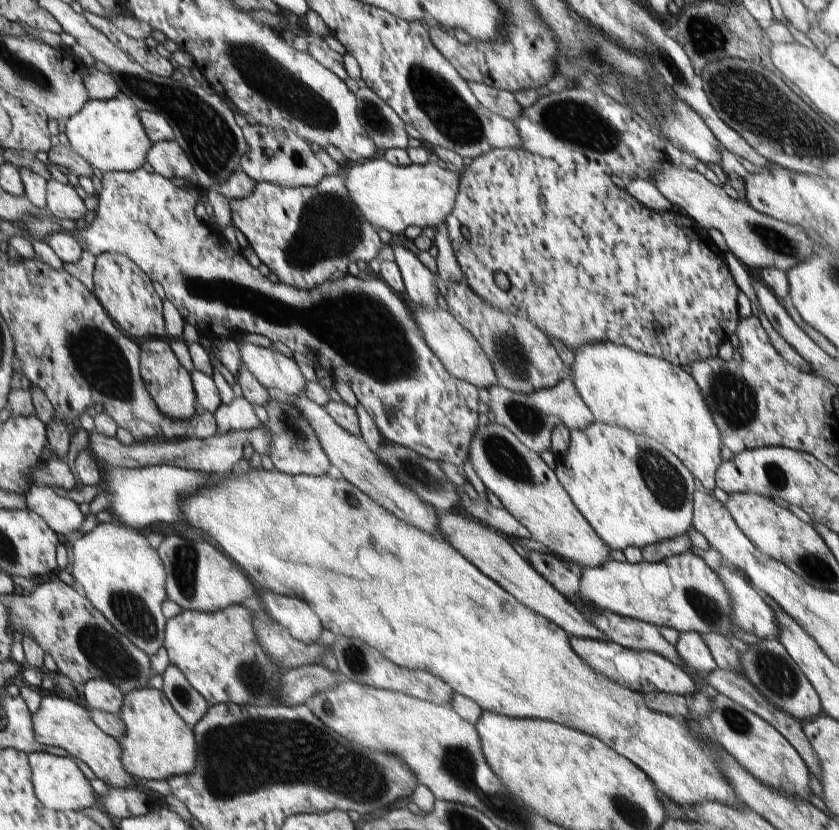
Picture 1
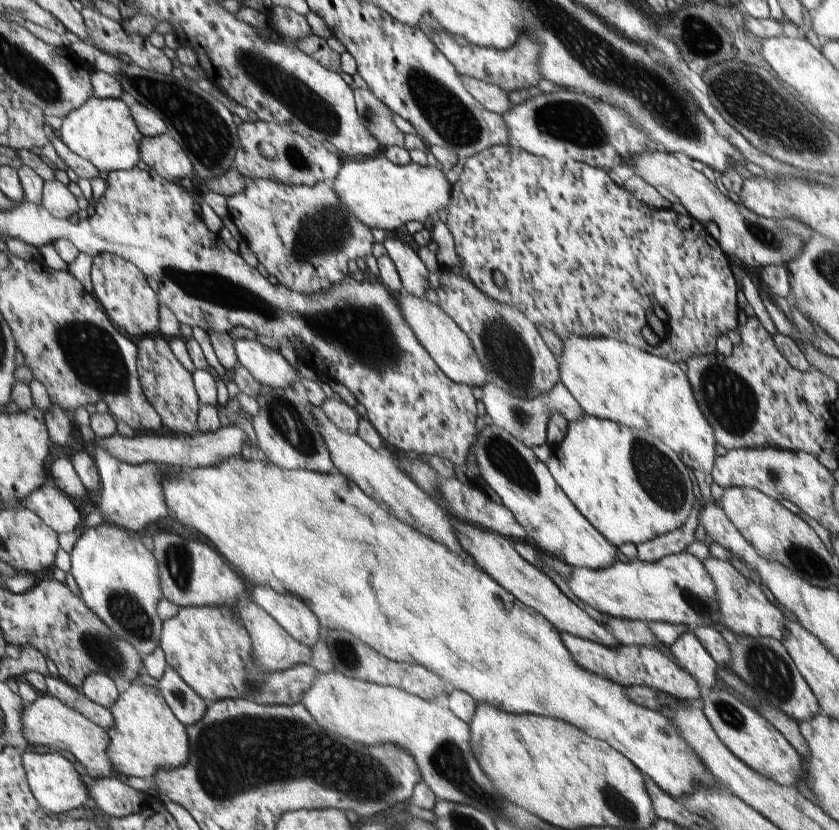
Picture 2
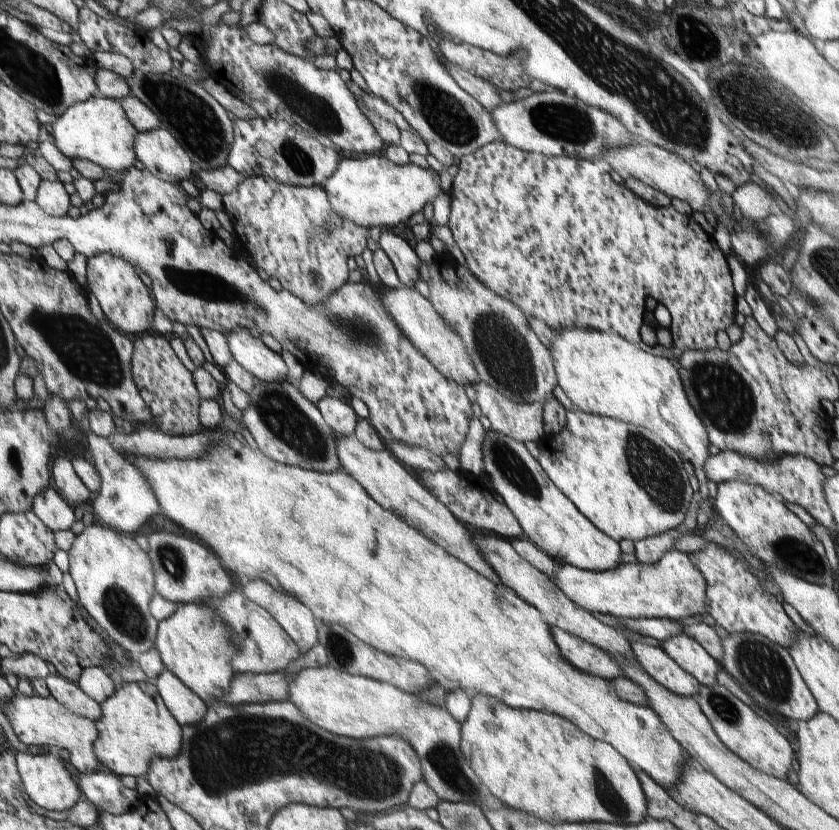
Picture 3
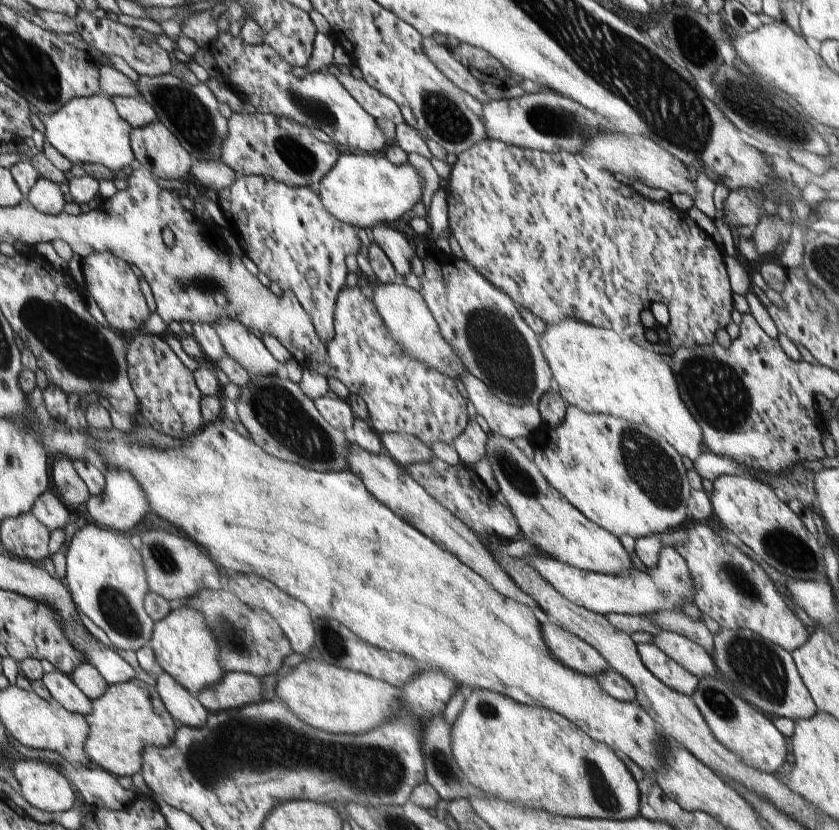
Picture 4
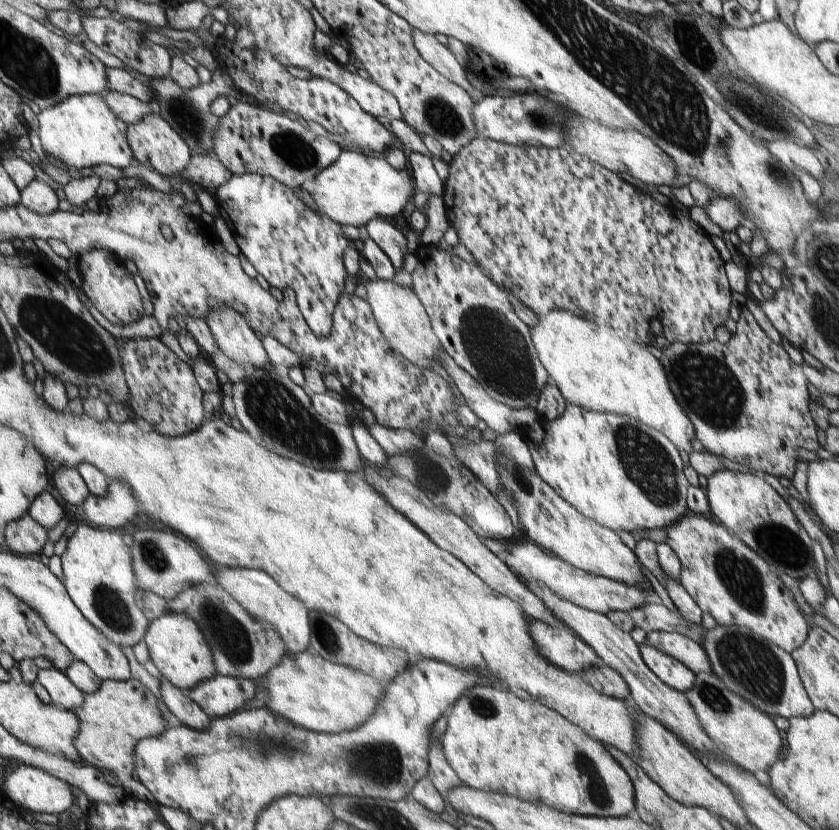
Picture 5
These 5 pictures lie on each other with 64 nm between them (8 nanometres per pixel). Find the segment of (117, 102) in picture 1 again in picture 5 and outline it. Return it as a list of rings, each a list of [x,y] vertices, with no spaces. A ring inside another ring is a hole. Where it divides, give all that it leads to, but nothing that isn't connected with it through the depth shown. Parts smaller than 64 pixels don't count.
[[[97,94],[69,96],[53,106],[39,108],[35,118],[35,132],[41,144],[41,152],[47,158],[61,162],[67,170],[79,172],[83,168],[95,168],[101,164],[125,170],[129,162],[133,162],[133,150],[129,150],[125,124],[113,116],[113,112],[109,112],[105,100],[101,100]]]

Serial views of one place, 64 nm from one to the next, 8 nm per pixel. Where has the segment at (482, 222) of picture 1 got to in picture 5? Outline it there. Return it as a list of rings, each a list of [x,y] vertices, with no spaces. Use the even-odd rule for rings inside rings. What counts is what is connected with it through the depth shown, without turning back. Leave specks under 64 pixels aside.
[[[473,138],[457,156],[449,158],[449,170],[447,170],[445,190],[443,190],[443,206],[447,210],[447,220],[453,226],[457,240],[473,254],[477,264],[481,264],[483,270],[487,270],[503,290],[509,290],[513,296],[517,296],[533,314],[545,314],[555,308],[565,308],[569,312],[575,312],[577,316],[591,320],[597,326],[609,326],[623,334],[625,338],[637,342],[637,344],[659,344],[651,342],[649,328],[653,320],[659,320],[663,328],[663,338],[669,342],[681,342],[681,344],[701,344],[707,342],[713,336],[717,326],[723,326],[729,318],[727,310],[731,304],[731,288],[725,278],[725,264],[719,260],[715,248],[711,246],[709,234],[691,220],[691,216],[681,214],[673,206],[657,204],[651,196],[639,192],[637,188],[629,186],[625,180],[621,180],[615,172],[601,168],[595,162],[589,162],[587,158],[579,158],[577,154],[565,150],[565,148],[545,148],[545,146],[525,146],[525,144],[503,144],[483,138]]]

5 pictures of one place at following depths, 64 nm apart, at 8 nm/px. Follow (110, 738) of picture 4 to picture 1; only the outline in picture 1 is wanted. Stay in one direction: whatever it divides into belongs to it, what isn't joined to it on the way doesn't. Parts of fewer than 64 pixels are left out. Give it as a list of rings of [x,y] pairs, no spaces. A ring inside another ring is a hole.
[[[141,688],[123,694],[123,704],[117,712],[125,732],[117,738],[121,746],[121,764],[135,780],[167,780],[171,776],[185,776],[195,770],[197,742],[193,728],[187,726],[181,716],[169,704],[169,698],[155,688]]]

